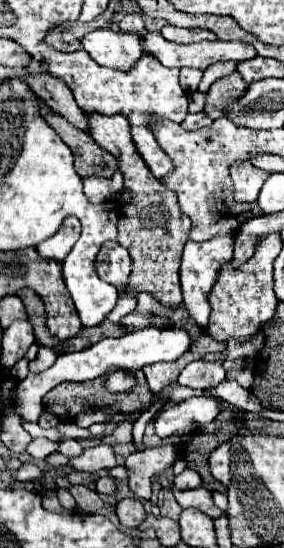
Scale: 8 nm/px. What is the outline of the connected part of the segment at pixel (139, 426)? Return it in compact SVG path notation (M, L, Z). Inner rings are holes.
M162 399L162 401L158 401L158 403L154 403L150 411L143 412L141 416L135 421L132 431L135 444L142 442L147 423L155 417L156 413L159 412L161 408L163 408L165 403L166 401L164 401L164 399Z

